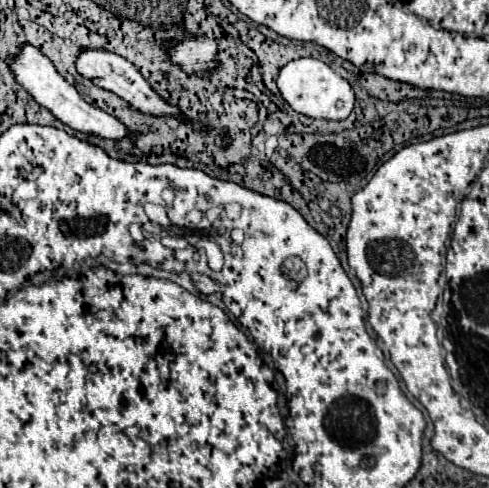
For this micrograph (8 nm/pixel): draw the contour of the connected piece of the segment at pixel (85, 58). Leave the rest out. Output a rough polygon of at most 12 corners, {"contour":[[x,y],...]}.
{"contour":[[79,49],[77,71],[149,115],[179,115],[141,73],[105,49]]}

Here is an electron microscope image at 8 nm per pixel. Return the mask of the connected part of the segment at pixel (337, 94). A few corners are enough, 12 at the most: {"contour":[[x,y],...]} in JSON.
{"contour":[[303,57],[281,67],[281,97],[313,119],[341,121],[351,85],[327,63]]}

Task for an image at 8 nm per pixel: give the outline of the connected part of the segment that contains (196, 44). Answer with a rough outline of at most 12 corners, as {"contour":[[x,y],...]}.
{"contour":[[183,29],[161,43],[173,65],[189,77],[219,67],[219,39]]}

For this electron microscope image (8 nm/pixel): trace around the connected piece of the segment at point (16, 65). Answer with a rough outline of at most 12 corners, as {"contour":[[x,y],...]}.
{"contour":[[33,45],[7,59],[15,81],[75,131],[119,141],[127,127],[85,103]]}

